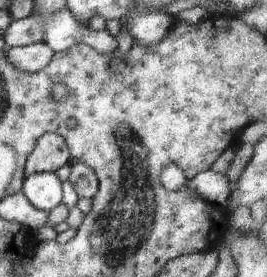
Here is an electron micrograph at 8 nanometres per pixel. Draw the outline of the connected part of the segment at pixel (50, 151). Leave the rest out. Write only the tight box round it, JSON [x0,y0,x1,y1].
[25,132,71,178]

